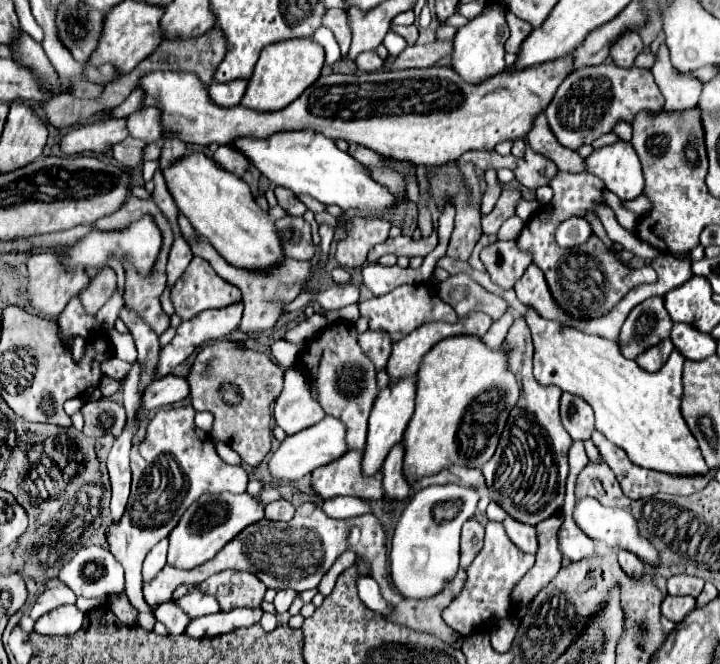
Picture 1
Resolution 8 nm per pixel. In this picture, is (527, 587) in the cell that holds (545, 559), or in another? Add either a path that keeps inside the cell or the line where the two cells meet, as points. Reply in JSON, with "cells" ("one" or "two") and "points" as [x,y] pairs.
{"cells":"one","points":[[538,574]]}

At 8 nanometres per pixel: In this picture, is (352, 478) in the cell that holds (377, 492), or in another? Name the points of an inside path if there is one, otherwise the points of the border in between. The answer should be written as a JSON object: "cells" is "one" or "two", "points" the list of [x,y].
{"cells":"one","points":[[364,484]]}

